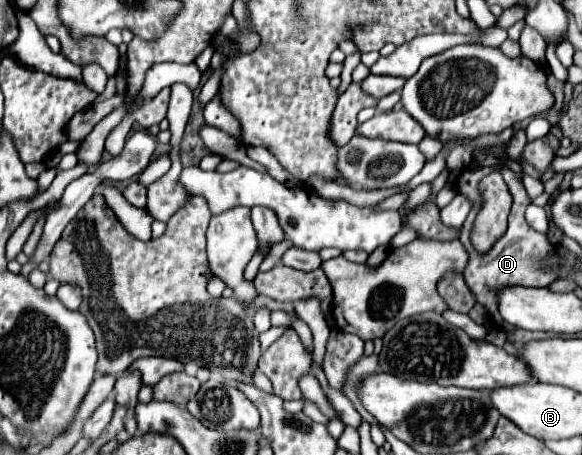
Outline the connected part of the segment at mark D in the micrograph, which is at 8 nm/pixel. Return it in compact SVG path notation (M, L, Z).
M477 165L465 167L465 169L459 173L457 185L455 185L455 187L457 187L457 193L465 195L465 197L471 201L471 205L473 205L473 209L471 209L471 213L469 213L467 221L463 223L461 233L459 233L459 241L463 243L463 247L465 247L467 253L469 253L469 263L467 263L467 267L465 267L465 271L463 271L463 277L465 277L467 285L469 285L469 289L473 291L473 295L477 297L477 303L481 303L483 307L487 307L487 311L489 311L489 315L491 315L491 321L493 321L499 329L511 331L511 329L515 329L515 327L505 325L503 319L499 319L497 295L495 295L495 291L497 291L499 287L503 287L503 285L547 287L549 283L553 283L553 281L557 279L557 273L553 273L551 269L541 269L539 263L537 263L537 257L543 257L543 255L551 253L551 251L553 251L553 245L549 243L547 235L537 233L537 231L531 229L529 223L525 221L525 207L531 203L531 201L529 201L529 195L527 195L527 191L525 191L523 183L517 181L515 173L513 173L509 167L503 167L501 175L503 175L503 179L505 179L505 183L507 183L507 187L509 187L509 193L513 195L513 207L511 207L511 213L509 213L509 229L507 229L507 233L495 243L495 247L493 247L489 253L479 255L477 251L473 251L473 247L471 247L471 243L469 243L469 231L471 231L471 225L473 225L475 215L477 215L479 209L481 209L481 195L479 195L479 191L477 191L477 183L479 183L487 173L489 173L489 169L483 169L483 167L477 167Z

